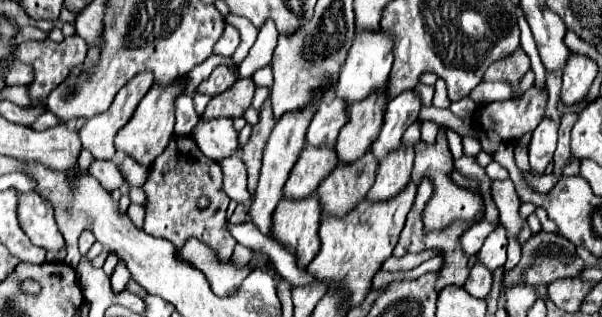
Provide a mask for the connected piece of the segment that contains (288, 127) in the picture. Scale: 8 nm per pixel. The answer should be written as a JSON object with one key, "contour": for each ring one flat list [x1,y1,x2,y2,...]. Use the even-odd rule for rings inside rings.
{"contour":[[317,94,315,100,311,102,311,106,307,106,305,110,301,112,291,112,291,114,285,114,281,116,281,120,275,124,269,140,267,140,267,146,265,146,265,152,263,152,263,168,261,168,261,176,259,176,259,184,257,184,257,190,255,190,255,198,249,206,249,218,251,222,259,228,261,234,265,236,271,236,271,218,273,218,273,212,279,204,279,200,283,198,283,186,289,178,289,172,305,144,305,128,309,126,309,120,313,118,313,112,317,108,317,104,321,102,321,96]]}

